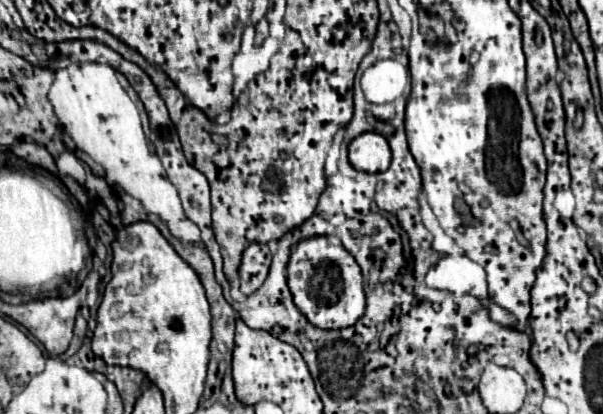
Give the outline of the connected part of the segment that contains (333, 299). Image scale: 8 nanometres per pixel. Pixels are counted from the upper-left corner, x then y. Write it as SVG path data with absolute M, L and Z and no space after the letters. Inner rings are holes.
M327 238L301 240L287 266L287 282L295 306L301 314L321 330L341 330L353 326L365 312L365 294L361 268L343 246L331 246Z

